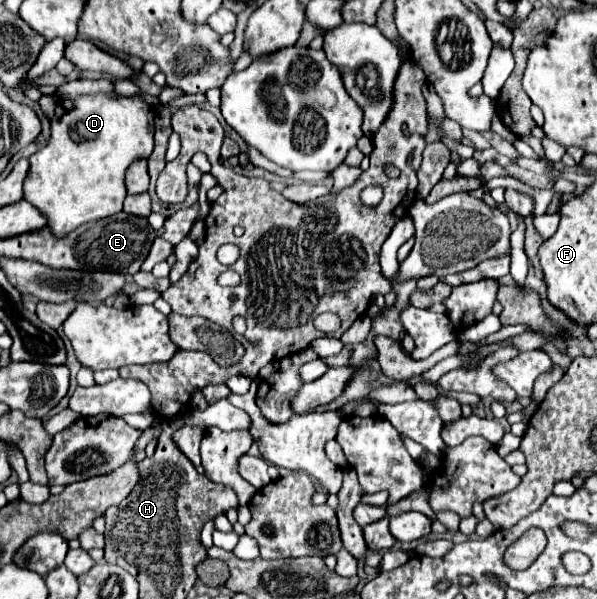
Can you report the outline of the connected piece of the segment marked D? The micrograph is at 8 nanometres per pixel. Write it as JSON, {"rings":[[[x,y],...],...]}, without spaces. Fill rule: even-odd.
{"rings":[[[110,93],[80,95],[78,99],[57,102],[54,117],[50,119],[50,141],[44,149],[30,157],[28,179],[24,181],[24,199],[34,203],[48,217],[48,225],[58,237],[68,235],[88,221],[110,217],[122,211],[126,197],[126,169],[138,161],[148,159],[154,147],[154,113],[140,97],[116,97]]]}

